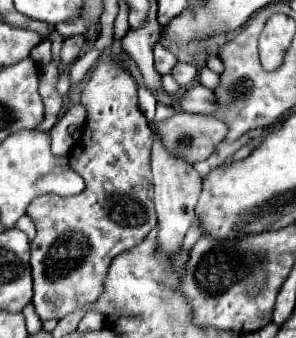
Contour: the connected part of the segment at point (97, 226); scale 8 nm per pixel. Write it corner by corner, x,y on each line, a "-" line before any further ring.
103,59
97,63
97,69
93,71
91,75
91,81
87,83
87,87
83,89
83,95
81,95
81,103
87,107
87,113
89,113
89,119
85,123
85,131
79,139
79,147
73,147
71,153
69,153
69,167
73,171
77,171
83,179
85,179
85,189
79,193
79,195
73,195
73,197
59,197
55,193
47,193
47,195
41,195
37,199
33,199
27,207
27,215
33,219
35,227
37,227
37,235
35,239
31,241
31,271
33,271
33,305
35,305
35,311
37,315
41,317
41,321
47,321
47,319
61,319
65,317
67,313
75,311
75,307
81,307
85,303
91,303
99,297
101,293
101,285
103,285
103,279
105,279
105,273
107,273
107,267
109,263
121,253
121,251
127,251
129,247
137,245
155,225
157,225
157,215
155,215
155,209
153,209
153,177
151,177
151,145
153,145
153,129
149,127
149,123
145,121
145,117
141,115
139,107
137,107
137,85
133,81
133,77
123,71
115,61
111,59

